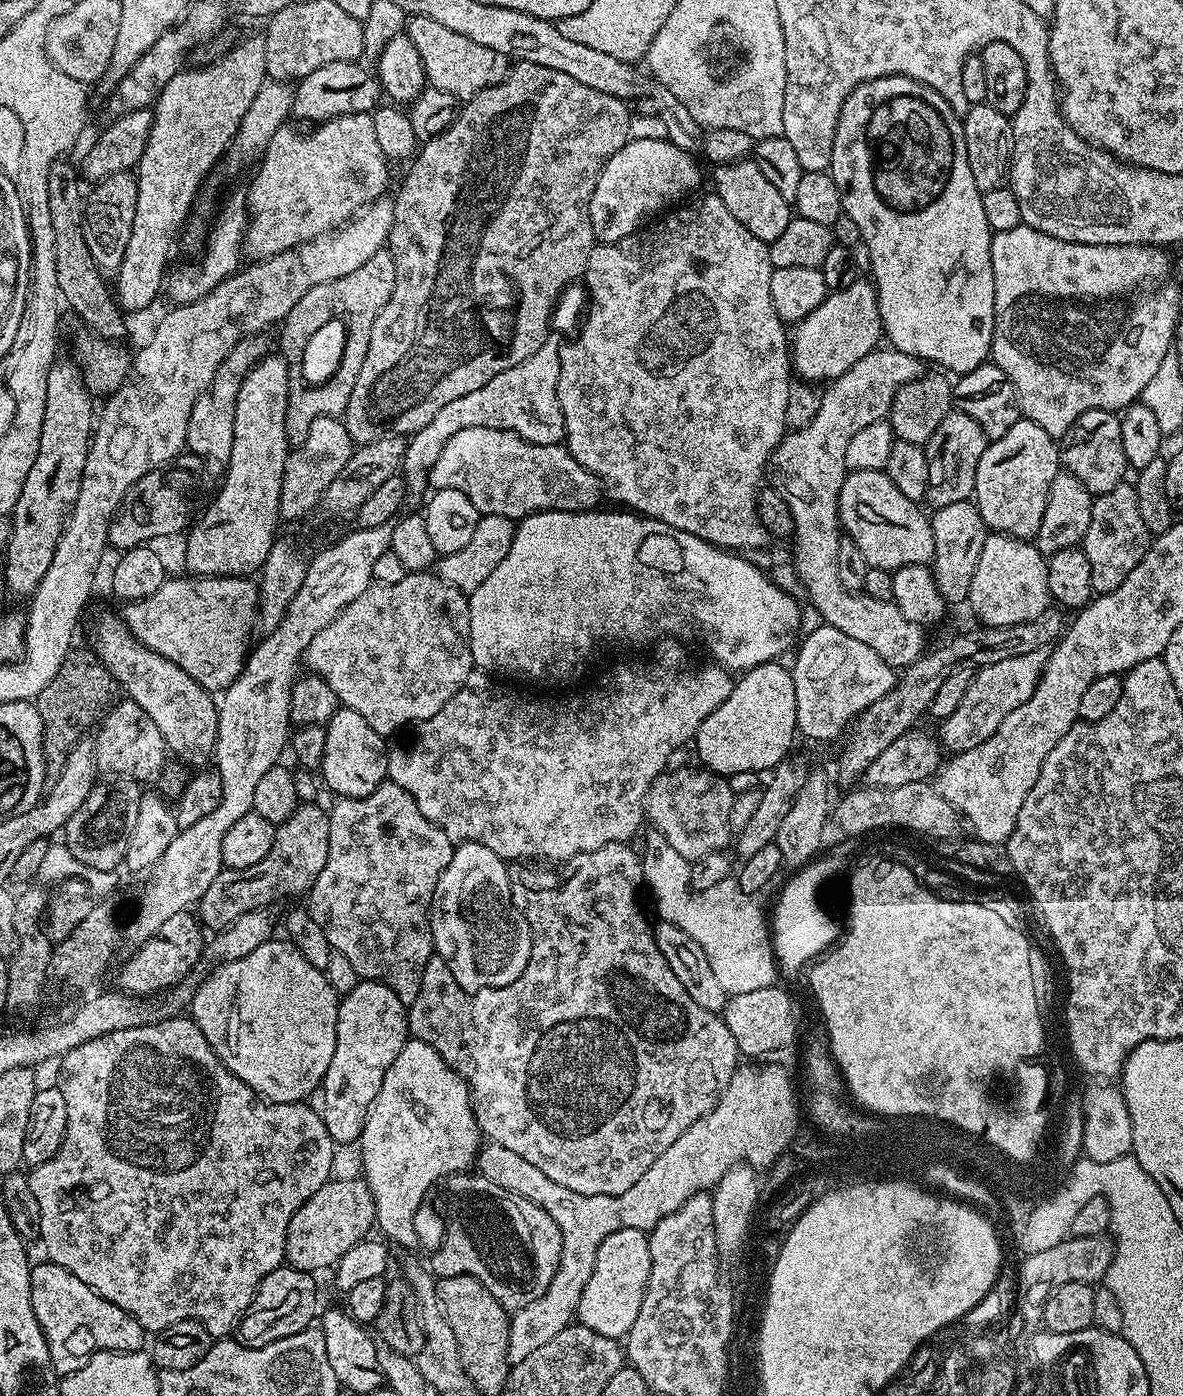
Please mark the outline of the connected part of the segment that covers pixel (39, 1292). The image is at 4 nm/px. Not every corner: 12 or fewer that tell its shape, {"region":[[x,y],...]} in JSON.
{"region":[[32,1264],[30,1302],[61,1377],[138,1352],[143,1326],[82,1278]]}

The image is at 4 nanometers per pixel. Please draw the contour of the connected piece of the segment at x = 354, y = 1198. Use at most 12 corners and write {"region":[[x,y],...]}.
{"region":[[327,1180],[290,1218],[285,1261],[320,1274],[376,1224],[368,1183]]}

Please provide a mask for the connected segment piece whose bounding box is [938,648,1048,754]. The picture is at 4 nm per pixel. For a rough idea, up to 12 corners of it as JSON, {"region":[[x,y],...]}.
{"region":[[1048,652],[985,664],[939,725],[949,753],[990,738],[1034,694]]}

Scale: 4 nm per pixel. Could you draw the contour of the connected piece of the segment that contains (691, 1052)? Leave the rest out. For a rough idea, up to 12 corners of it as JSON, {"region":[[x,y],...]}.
{"region":[[610,842],[508,870],[505,988],[407,1005],[481,1133],[622,1194],[741,1059]]}

